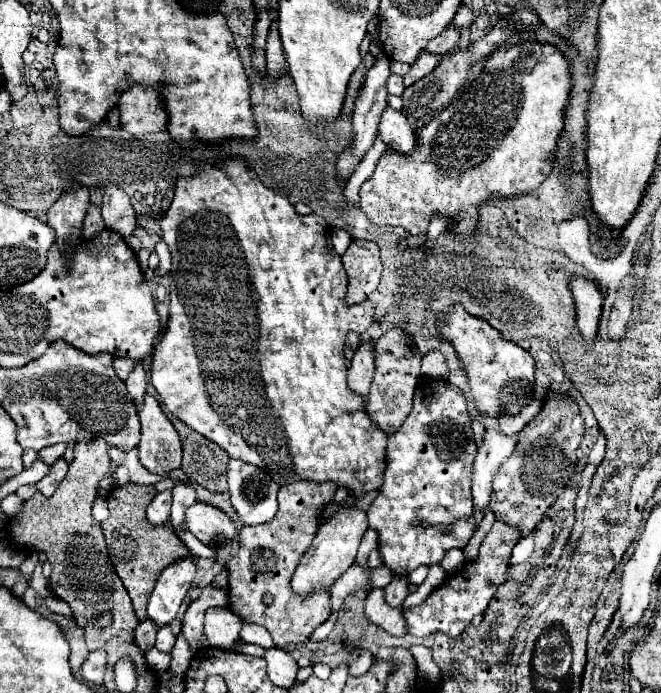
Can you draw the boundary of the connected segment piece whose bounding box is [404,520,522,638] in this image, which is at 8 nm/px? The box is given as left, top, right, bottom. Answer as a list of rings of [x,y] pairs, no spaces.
[[[496,520],[492,524],[492,530],[486,534],[486,538],[480,544],[480,554],[474,562],[464,562],[458,572],[450,572],[450,576],[424,600],[424,604],[410,608],[410,612],[404,612],[408,632],[412,636],[428,636],[432,632],[442,632],[446,636],[460,636],[464,628],[472,622],[474,616],[480,616],[486,612],[488,602],[492,600],[496,588],[508,580],[508,560],[512,554],[512,548],[522,538],[520,530],[510,528],[502,520]]]

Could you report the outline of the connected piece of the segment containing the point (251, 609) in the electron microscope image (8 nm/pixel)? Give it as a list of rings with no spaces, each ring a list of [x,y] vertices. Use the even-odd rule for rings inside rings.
[[[294,482],[294,484],[284,484],[278,492],[278,514],[272,522],[268,524],[260,524],[260,526],[244,526],[238,534],[238,544],[240,550],[236,556],[232,556],[226,564],[228,570],[228,608],[242,618],[244,622],[254,622],[264,626],[276,648],[286,648],[290,644],[304,644],[308,642],[308,638],[312,636],[312,632],[324,624],[330,616],[330,592],[328,590],[316,590],[312,594],[308,594],[308,598],[300,598],[292,586],[292,574],[302,558],[302,554],[308,550],[308,546],[312,544],[318,528],[320,528],[320,518],[324,508],[334,502],[334,494],[336,494],[338,486],[334,482]],[[264,596],[270,596],[270,602],[264,602]]]

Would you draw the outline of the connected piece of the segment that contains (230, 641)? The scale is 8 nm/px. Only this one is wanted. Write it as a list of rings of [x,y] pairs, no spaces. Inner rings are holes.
[[[210,608],[204,620],[204,634],[208,636],[210,644],[216,648],[230,650],[238,640],[242,628],[242,620],[236,620],[228,608]]]

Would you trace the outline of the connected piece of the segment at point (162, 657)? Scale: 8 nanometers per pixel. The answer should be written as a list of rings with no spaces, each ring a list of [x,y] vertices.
[[[152,648],[152,650],[148,650],[148,654],[146,654],[146,662],[148,662],[148,666],[150,666],[154,672],[164,672],[164,670],[168,670],[168,666],[170,666],[170,654],[162,654],[162,652],[158,652],[156,648]]]

